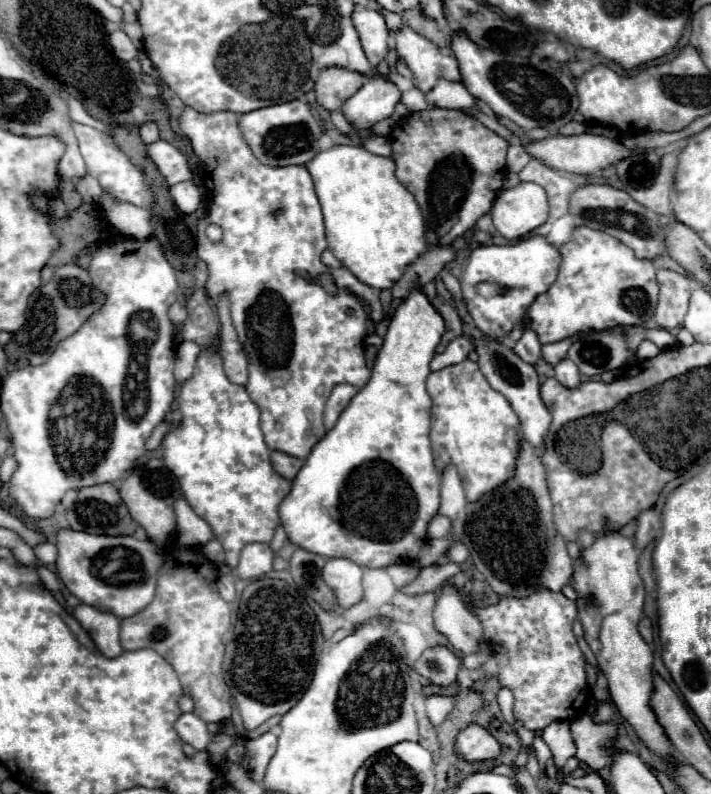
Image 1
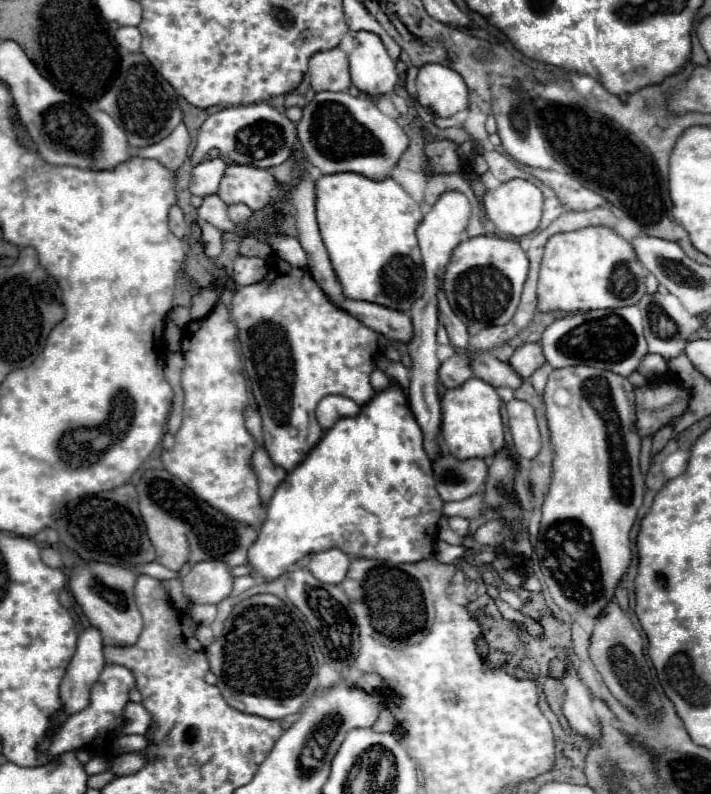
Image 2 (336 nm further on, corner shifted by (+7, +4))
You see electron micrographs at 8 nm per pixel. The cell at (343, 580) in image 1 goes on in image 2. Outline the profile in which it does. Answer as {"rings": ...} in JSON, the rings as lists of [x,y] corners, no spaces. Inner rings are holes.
{"rings":[[[340,549],[314,553],[308,563],[308,571],[316,575],[316,579],[320,579],[322,583],[342,583],[348,573],[348,567],[350,557]]]}

